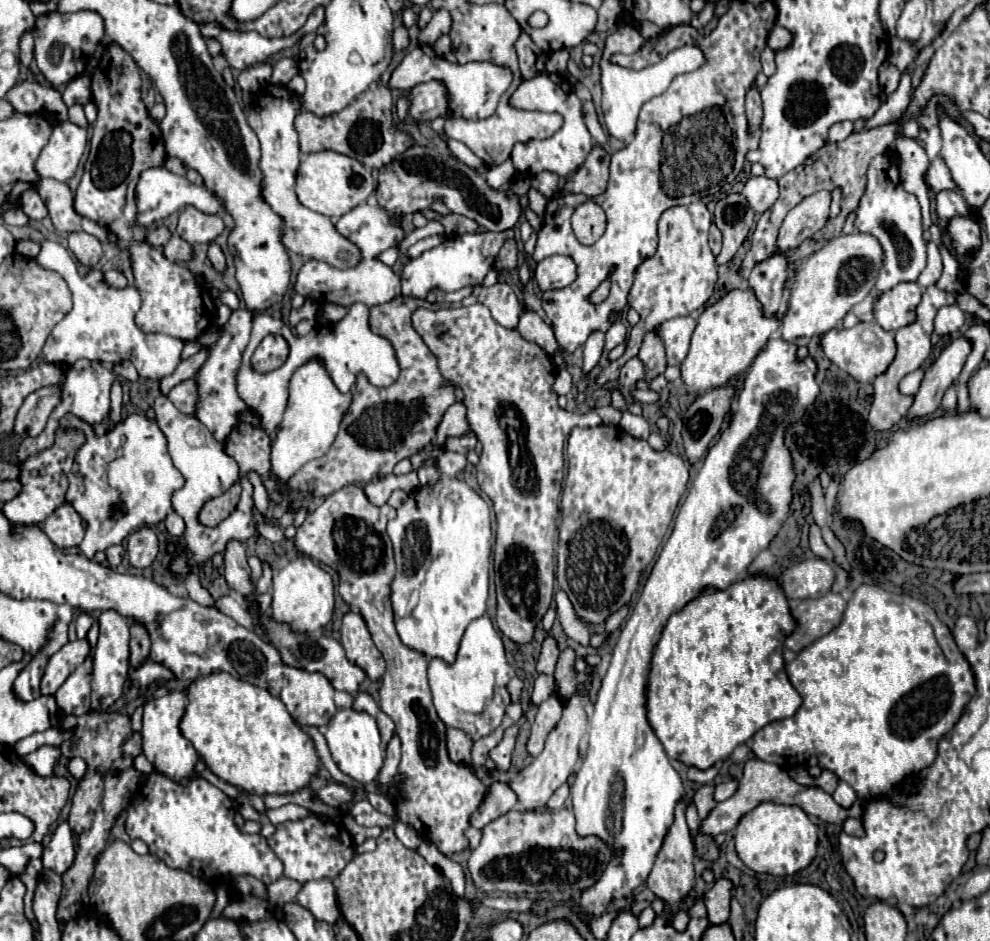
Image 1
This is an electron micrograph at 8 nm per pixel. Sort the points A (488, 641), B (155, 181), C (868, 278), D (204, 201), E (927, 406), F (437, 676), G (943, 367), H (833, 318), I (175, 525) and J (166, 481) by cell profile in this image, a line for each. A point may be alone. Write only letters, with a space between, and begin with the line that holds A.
A F
B D
C H
E G
I
J

